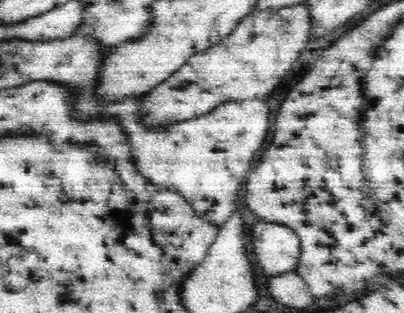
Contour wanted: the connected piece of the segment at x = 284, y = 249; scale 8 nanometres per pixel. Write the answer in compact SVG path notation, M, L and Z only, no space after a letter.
M257 223L251 232L252 255L267 276L296 271L301 245L293 229L275 223Z

